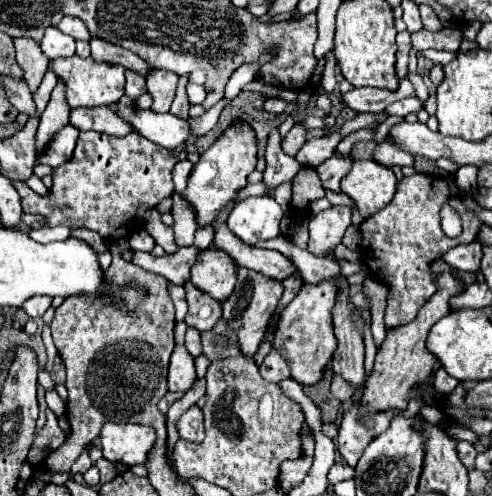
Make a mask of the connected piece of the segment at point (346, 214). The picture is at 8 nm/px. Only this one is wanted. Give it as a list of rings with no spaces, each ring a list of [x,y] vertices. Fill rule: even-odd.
[[[332,206],[308,220],[308,252],[314,256],[326,256],[342,242],[346,228],[350,226],[350,208]]]

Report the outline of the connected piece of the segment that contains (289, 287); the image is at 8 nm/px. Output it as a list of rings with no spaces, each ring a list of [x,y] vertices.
[[[290,276],[290,278],[286,278],[286,280],[282,282],[282,286],[284,286],[284,294],[282,294],[282,298],[280,298],[278,306],[276,306],[276,312],[274,312],[272,316],[276,316],[278,312],[282,312],[282,310],[286,308],[286,304],[300,292],[300,288],[302,288],[302,280]]]

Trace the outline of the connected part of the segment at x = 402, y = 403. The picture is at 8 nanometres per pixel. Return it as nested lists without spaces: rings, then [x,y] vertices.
[[[440,274],[438,292],[430,298],[430,302],[426,302],[422,306],[418,316],[404,326],[386,330],[386,340],[376,354],[374,370],[366,382],[366,390],[362,396],[362,406],[366,406],[366,410],[370,410],[370,414],[374,414],[374,410],[404,410],[408,406],[410,390],[414,386],[426,382],[426,378],[430,378],[430,374],[434,372],[436,358],[426,350],[428,332],[440,318],[444,318],[450,312],[448,300],[462,290],[464,290],[464,286],[452,274]]]

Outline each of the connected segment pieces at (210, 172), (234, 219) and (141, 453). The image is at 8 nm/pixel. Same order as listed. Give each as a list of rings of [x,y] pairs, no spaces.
[[[236,120],[234,126],[230,126],[214,142],[214,146],[210,146],[200,156],[200,160],[194,164],[194,170],[188,178],[188,186],[182,192],[182,198],[186,202],[190,202],[190,206],[194,208],[198,228],[210,226],[220,216],[220,212],[226,208],[226,204],[234,202],[238,190],[242,190],[246,186],[246,178],[254,168],[256,168],[256,138],[254,138],[254,132],[248,124]]]
[[[250,196],[230,210],[226,224],[236,238],[246,244],[256,244],[260,240],[270,240],[280,234],[280,222],[284,210],[272,196]]]
[[[106,422],[102,426],[102,452],[110,462],[124,466],[146,464],[148,454],[156,442],[156,432],[142,424],[116,424]]]

